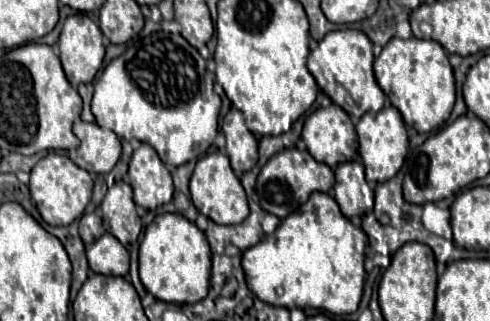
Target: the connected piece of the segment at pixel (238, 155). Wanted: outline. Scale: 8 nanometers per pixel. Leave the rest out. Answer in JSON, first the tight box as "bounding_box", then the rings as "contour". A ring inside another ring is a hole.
{"bounding_box":[221,109,257,173],"contour":[[[231,109],[221,125],[221,131],[227,139],[227,157],[235,173],[245,173],[255,167],[257,161],[257,139],[247,129],[243,113]]]}

